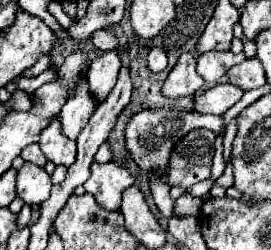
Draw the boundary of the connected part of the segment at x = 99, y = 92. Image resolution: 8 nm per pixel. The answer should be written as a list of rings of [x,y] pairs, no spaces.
[[[105,51],[103,55],[91,61],[91,67],[87,71],[87,81],[89,81],[91,93],[95,93],[97,97],[97,105],[101,105],[103,99],[115,87],[119,69],[121,69],[121,61],[117,57],[117,51]]]

